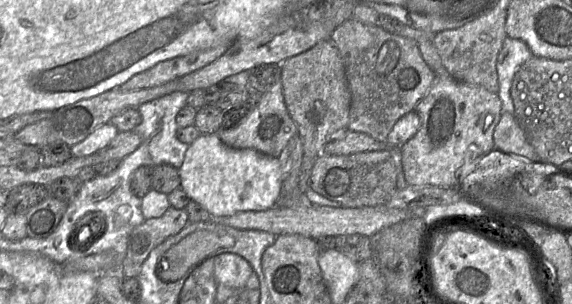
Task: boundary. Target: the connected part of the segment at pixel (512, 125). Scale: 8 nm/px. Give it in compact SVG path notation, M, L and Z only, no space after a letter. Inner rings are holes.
M502 111L493 133L494 148L512 155L521 155L533 161L540 161L534 148L527 140L513 114Z

